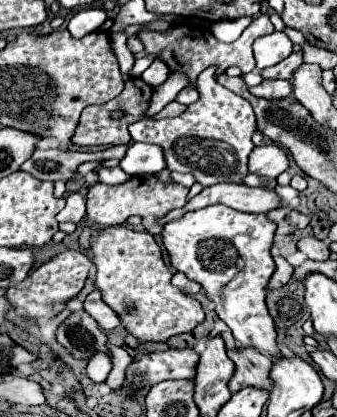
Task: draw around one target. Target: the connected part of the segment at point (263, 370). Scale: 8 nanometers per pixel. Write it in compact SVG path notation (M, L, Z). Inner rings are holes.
M235 348L227 352L235 364L233 378L229 380L229 390L237 392L245 386L257 388L271 388L271 358L257 352L255 348Z

